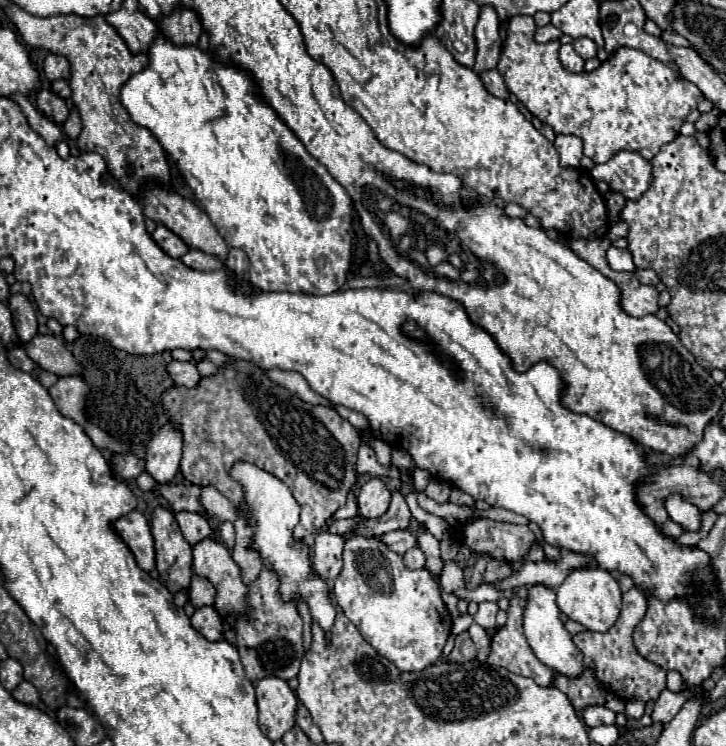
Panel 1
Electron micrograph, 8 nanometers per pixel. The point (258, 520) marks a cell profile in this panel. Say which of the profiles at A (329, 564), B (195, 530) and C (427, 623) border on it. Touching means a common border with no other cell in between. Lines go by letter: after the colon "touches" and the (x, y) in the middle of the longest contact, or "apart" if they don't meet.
A: touches (317, 573)
B: apart
C: touches (332, 596)

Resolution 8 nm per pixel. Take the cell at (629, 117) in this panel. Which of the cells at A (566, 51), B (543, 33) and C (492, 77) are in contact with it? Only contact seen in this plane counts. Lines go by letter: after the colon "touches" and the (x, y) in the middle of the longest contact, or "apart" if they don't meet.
A: touches (563, 65)
B: touches (541, 42)
C: touches (504, 80)

